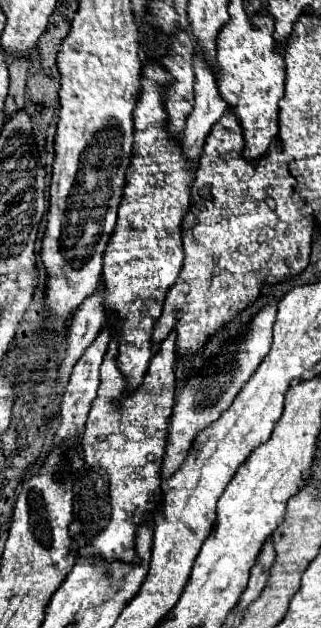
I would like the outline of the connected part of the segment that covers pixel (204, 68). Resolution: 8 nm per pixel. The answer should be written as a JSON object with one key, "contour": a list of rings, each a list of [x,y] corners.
{"contour":[[[199,52],[193,58],[193,68],[195,68],[195,76],[197,76],[195,106],[187,118],[187,128],[185,128],[183,138],[181,138],[183,154],[185,154],[189,164],[197,164],[197,160],[203,152],[203,144],[205,144],[207,134],[211,132],[213,124],[227,110],[225,100],[219,96],[217,80]]]}

